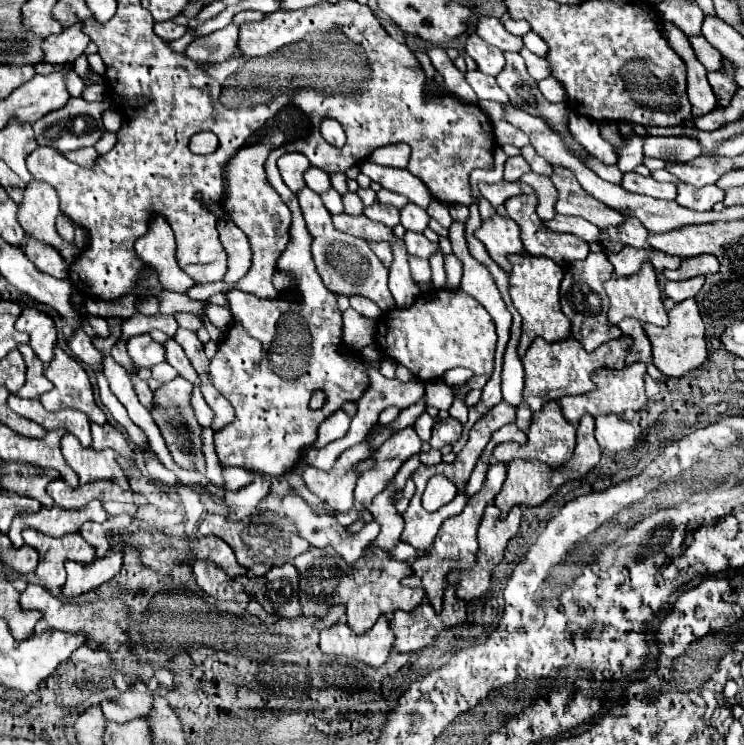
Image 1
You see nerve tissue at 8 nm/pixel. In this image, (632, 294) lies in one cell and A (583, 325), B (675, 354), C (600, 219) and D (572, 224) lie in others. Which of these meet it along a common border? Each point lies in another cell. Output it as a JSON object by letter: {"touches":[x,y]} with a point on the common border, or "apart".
{"A":{"touches":[608,300]},"B":{"touches":[658,325]},"C":"apart","D":"apart"}

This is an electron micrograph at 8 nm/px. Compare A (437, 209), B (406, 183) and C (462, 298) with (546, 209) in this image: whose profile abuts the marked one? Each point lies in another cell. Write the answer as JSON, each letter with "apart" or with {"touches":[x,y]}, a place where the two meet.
{"A":"apart","B":"apart","C":"apart"}

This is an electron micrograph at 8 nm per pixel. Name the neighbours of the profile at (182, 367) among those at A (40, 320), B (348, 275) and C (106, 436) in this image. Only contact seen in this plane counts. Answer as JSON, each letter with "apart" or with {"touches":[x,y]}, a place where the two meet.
{"A":"apart","B":"apart","C":"apart"}

